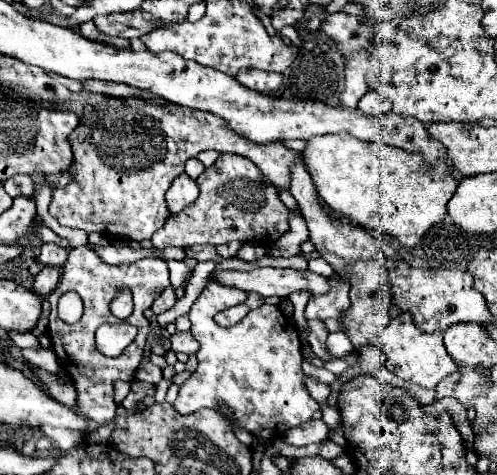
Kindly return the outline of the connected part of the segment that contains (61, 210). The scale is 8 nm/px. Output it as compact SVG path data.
M105 96L105 100L93 104L93 112L89 118L81 118L79 126L69 134L69 144L73 150L73 164L69 166L69 174L73 180L65 186L53 188L53 200L49 206L51 216L61 224L69 228L81 228L87 234L99 232L99 234L117 234L123 238L131 238L135 242L149 240L153 232L157 232L169 214L165 192L171 186L171 182L183 172L185 162L193 156L197 156L203 150L217 150L217 152L231 152L249 158L275 186L277 190L287 190L291 184L291 172L289 166L297 158L297 152L285 148L281 142L269 142L269 144L255 144L247 138L237 136L229 128L225 128L221 118L215 118L209 112L183 108L175 104L167 106L155 106L145 102L143 98L115 98Z

